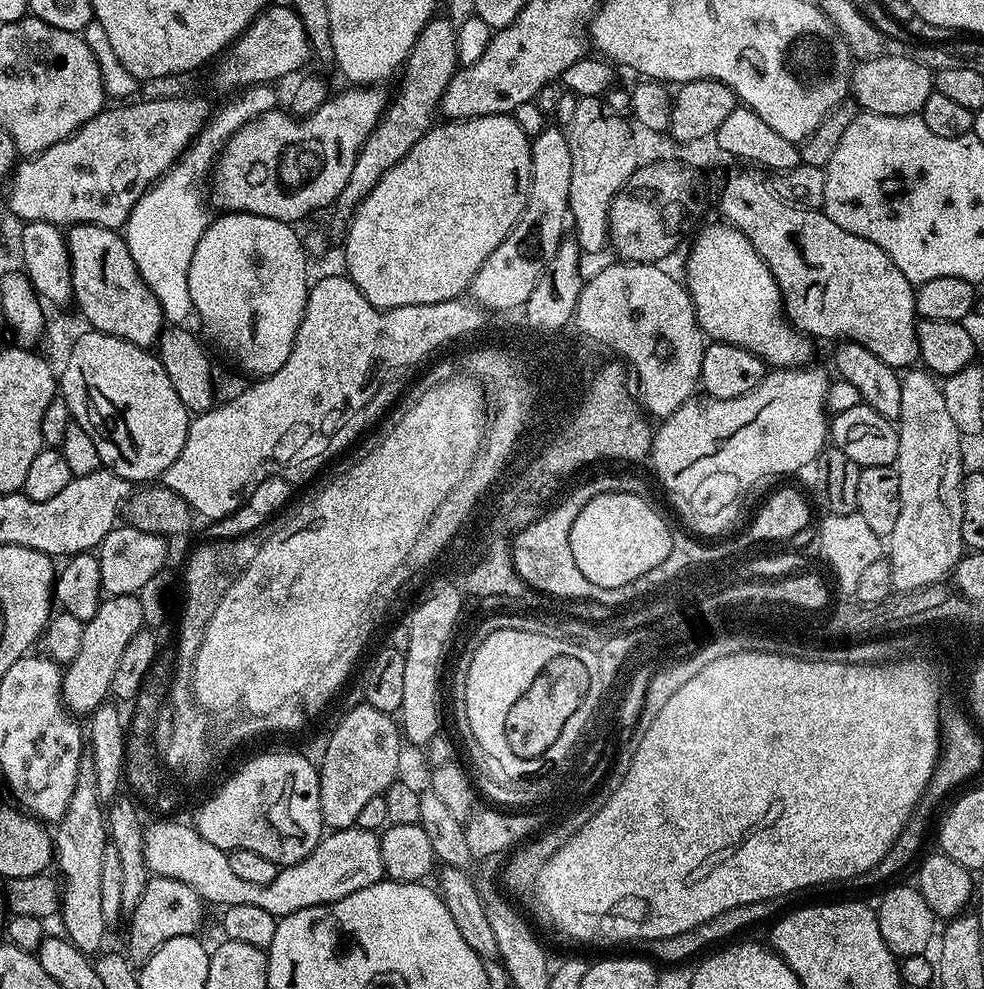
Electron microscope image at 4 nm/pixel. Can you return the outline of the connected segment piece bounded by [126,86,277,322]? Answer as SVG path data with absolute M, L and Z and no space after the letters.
M272 86L245 88L232 98L237 100L230 101L225 108L217 107L208 125L192 141L187 152L172 165L165 176L160 177L142 194L142 198L138 198L134 210L128 216L128 249L134 258L134 266L138 266L138 274L142 274L146 286L150 286L158 298L165 321L184 322L187 316L193 315L188 285L190 258L194 258L194 246L198 246L198 238L202 238L210 223L209 205L206 200L204 205L200 197L200 183L209 179L216 157L243 124L249 124L260 113L271 112L277 107L274 89Z

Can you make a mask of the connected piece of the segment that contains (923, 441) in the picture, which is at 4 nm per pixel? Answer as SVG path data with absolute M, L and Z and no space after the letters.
M920 366L905 371L900 381L902 414L898 421L898 458L894 465L898 474L900 509L898 523L886 540L886 559L894 574L894 589L897 592L917 592L920 588L941 583L945 579L943 576L955 569L956 563L966 552L962 542L962 486L966 475L964 452L960 449L962 437L946 410L944 389L935 382Z

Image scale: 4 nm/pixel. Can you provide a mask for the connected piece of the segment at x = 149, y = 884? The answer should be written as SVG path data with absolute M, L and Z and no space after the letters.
M152 876L146 882L146 890L142 890L142 898L138 906L130 913L132 922L128 926L128 949L126 955L133 965L145 964L162 946L162 942L170 942L170 938L179 936L196 936L200 923L204 920L205 901L200 899L194 889L186 886L186 882L178 882L174 878Z

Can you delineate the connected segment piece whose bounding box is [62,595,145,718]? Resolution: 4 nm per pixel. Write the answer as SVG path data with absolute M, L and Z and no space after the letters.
M139 595L114 596L101 599L98 614L84 625L82 650L63 669L62 696L64 707L77 717L84 718L109 699L114 682L114 669L126 650L130 638L145 627Z

